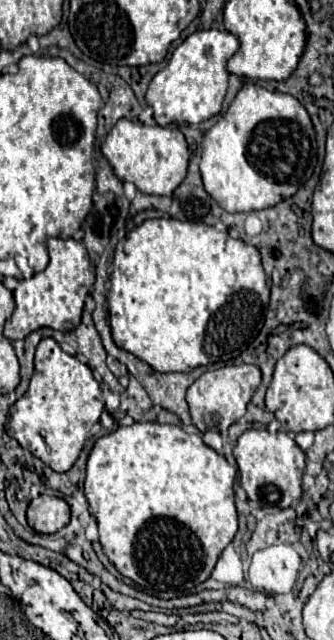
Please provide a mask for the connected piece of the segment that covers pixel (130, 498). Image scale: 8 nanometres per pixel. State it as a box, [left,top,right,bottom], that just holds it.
[85,423,237,593]

